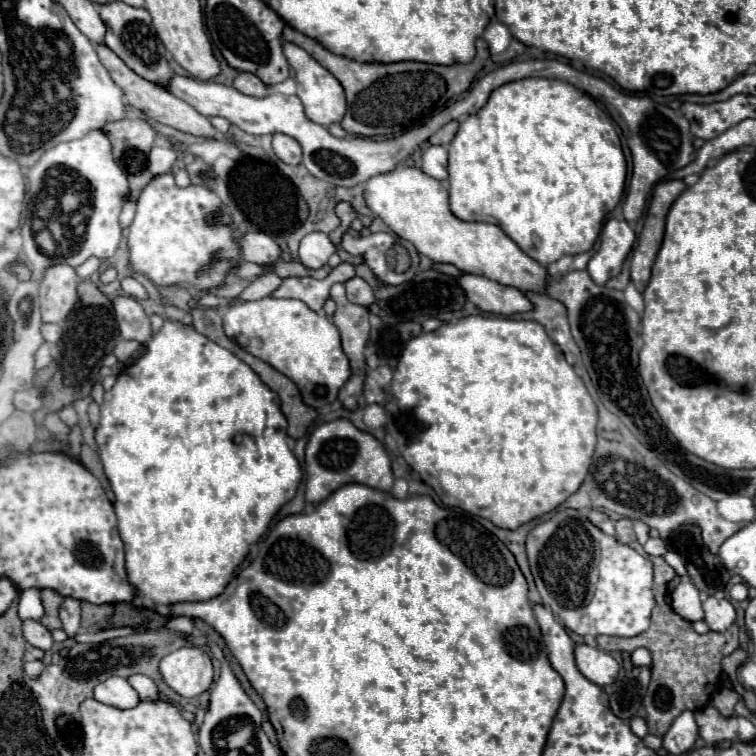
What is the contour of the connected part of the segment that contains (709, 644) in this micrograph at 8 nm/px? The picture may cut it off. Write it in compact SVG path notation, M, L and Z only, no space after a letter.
M622 517L616 521L616 539L622 545L630 545L632 549L636 549L640 555L648 557L654 563L654 587L652 589L654 589L654 595L658 597L658 603L652 609L650 631L644 631L644 633L640 633L636 637L628 637L628 639L600 635L600 637L596 637L596 643L604 651L628 651L628 653L632 653L638 647L646 647L652 653L652 681L650 681L650 687L646 693L648 705L644 705L644 709L646 709L648 731L656 737L664 737L670 723L682 711L702 709L710 701L710 695L716 691L716 683L720 677L722 657L726 657L738 649L738 627L732 625L726 633L716 633L716 631L708 631L704 635L696 633L692 629L692 621L680 617L670 607L666 585L676 575L674 569L662 557L652 557L642 549L642 545L638 545L632 519Z

